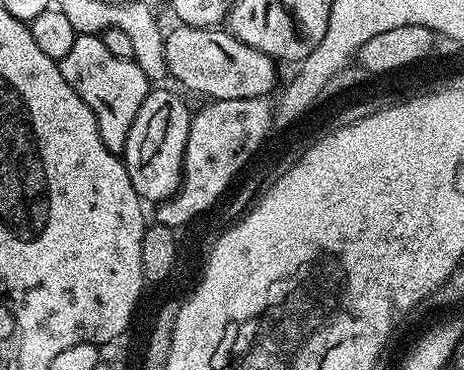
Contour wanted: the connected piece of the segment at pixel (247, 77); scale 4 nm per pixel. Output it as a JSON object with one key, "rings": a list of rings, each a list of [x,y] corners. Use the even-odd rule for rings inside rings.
{"rings":[[[174,25],[174,30],[164,35],[166,68],[168,77],[182,82],[189,90],[198,90],[209,100],[239,100],[240,98],[260,98],[268,95],[273,81],[277,78],[278,67],[269,55],[240,42],[225,28],[206,28],[203,26]]]}

